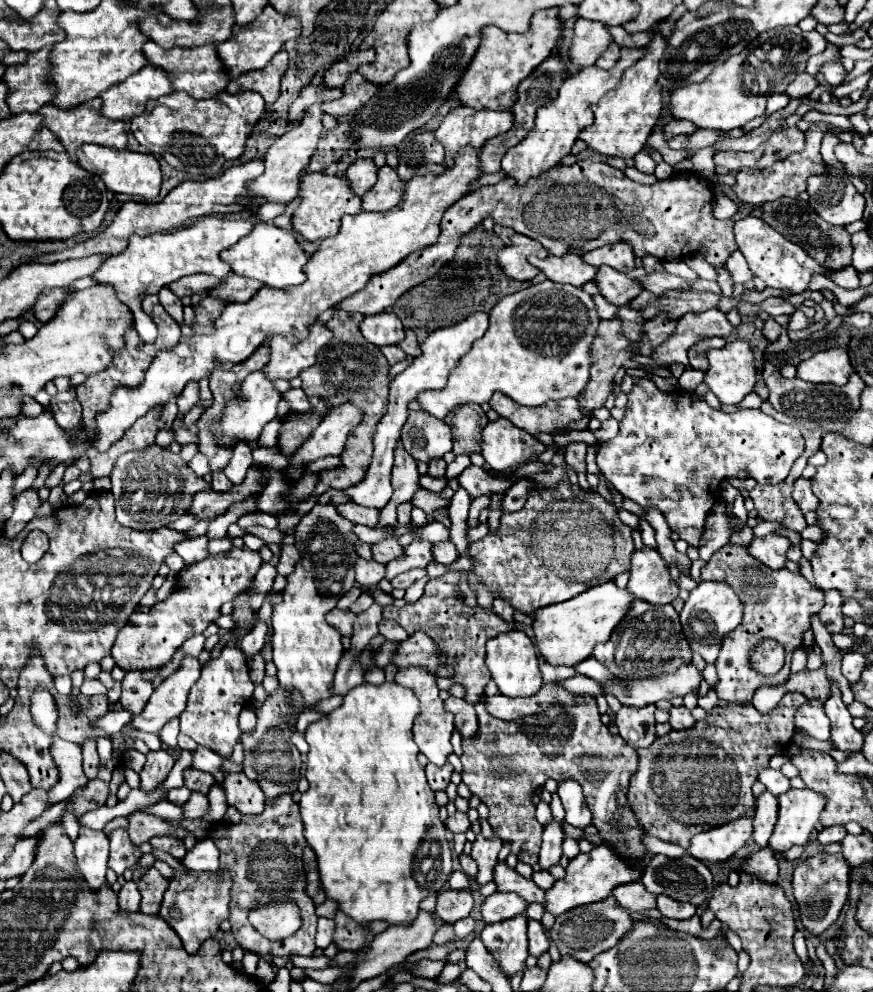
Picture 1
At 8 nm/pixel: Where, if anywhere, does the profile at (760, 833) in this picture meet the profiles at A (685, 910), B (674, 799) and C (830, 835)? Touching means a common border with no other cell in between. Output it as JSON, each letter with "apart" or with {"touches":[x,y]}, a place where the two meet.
{"A":"apart","B":{"touches":[754,807]},"C":"apart"}

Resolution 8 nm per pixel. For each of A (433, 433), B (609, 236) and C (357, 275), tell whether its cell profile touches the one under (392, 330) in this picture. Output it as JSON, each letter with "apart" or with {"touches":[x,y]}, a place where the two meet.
{"A":"apart","B":{"touches":[377,313]},"C":"apart"}

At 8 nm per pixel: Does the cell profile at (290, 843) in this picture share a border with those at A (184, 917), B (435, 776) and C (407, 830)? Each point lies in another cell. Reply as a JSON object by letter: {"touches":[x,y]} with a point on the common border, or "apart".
{"A":{"touches":[229,892]},"B":"apart","C":{"touches":[302,824]}}

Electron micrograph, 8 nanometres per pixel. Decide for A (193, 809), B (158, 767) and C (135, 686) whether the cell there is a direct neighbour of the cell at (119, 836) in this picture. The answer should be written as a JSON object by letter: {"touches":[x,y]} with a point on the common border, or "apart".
{"A":"apart","B":"apart","C":"apart"}

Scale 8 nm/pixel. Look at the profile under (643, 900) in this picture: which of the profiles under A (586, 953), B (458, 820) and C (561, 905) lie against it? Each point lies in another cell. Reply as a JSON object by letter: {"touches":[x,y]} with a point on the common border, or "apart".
{"A":{"touches":[621,905]},"B":"apart","C":{"touches":[624,883]}}

